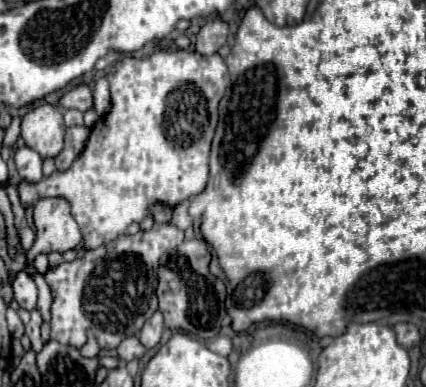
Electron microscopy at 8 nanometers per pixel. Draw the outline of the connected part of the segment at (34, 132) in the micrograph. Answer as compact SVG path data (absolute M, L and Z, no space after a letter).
M40 104L22 118L22 138L26 146L34 148L42 158L58 156L64 146L62 110L52 104Z

